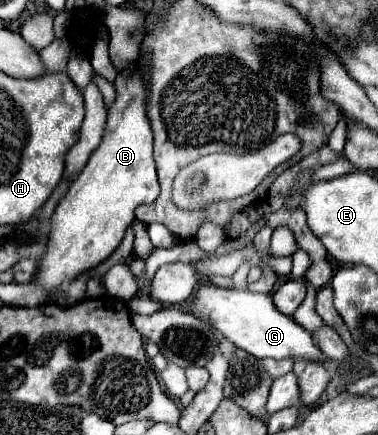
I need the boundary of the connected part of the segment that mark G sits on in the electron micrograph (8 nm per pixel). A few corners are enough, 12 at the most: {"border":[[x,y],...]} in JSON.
{"border":[[198,284],[188,310],[256,358],[328,358],[266,294]]}

